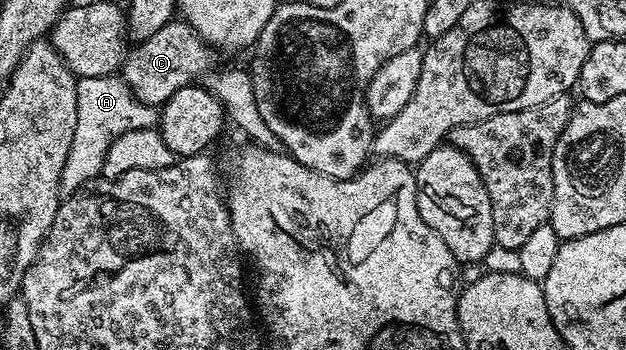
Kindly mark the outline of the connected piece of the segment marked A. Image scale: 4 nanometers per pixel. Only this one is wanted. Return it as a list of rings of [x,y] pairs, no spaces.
[[[121,76],[78,78],[75,137],[71,139],[71,152],[67,152],[67,164],[63,164],[62,195],[75,193],[79,187],[94,181],[100,175],[104,157],[119,136],[123,136],[128,130],[156,127],[158,122],[158,111],[137,100]]]

